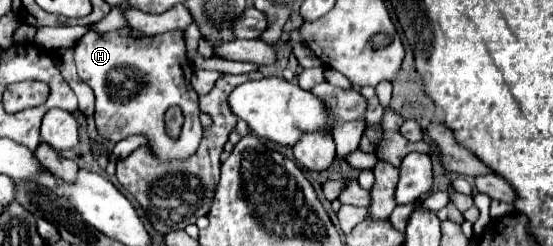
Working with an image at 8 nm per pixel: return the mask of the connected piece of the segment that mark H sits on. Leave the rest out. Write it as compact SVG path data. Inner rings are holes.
M129 27L117 29L113 33L87 33L79 39L79 45L75 45L75 63L77 63L79 77L95 93L95 125L97 125L97 131L103 139L107 139L111 143L119 143L127 135L143 135L147 139L145 147L161 163L173 161L173 159L183 161L197 151L197 147L203 139L203 127L201 127L201 121L199 121L201 109L199 109L199 95L191 87L193 69L187 61L181 29L159 33L159 35L153 35L153 37L137 35L137 33L133 35L133 29L129 29ZM171 105L179 105L181 111L183 111L183 117L185 117L179 141L169 139L167 133L165 133L163 115Z

